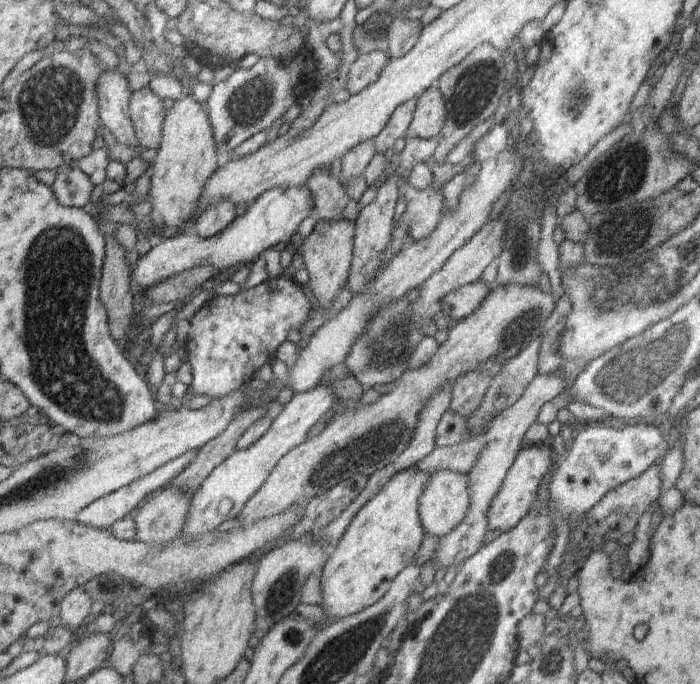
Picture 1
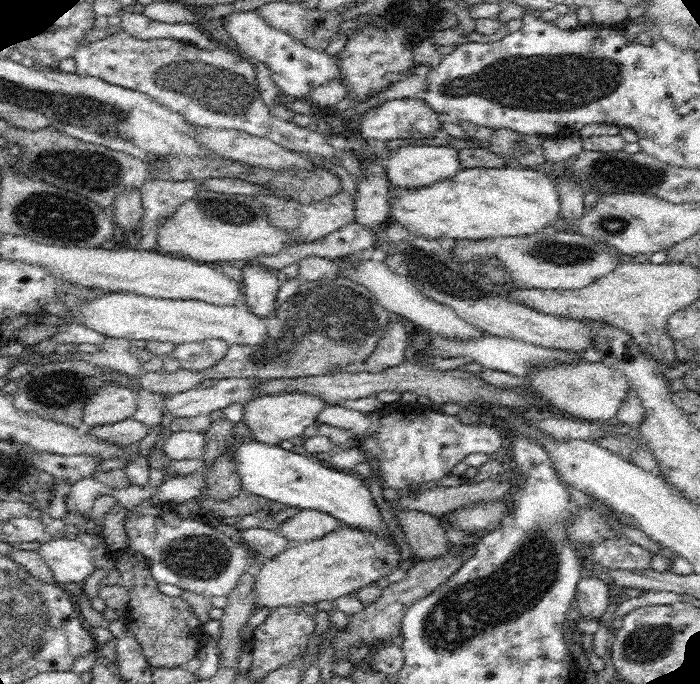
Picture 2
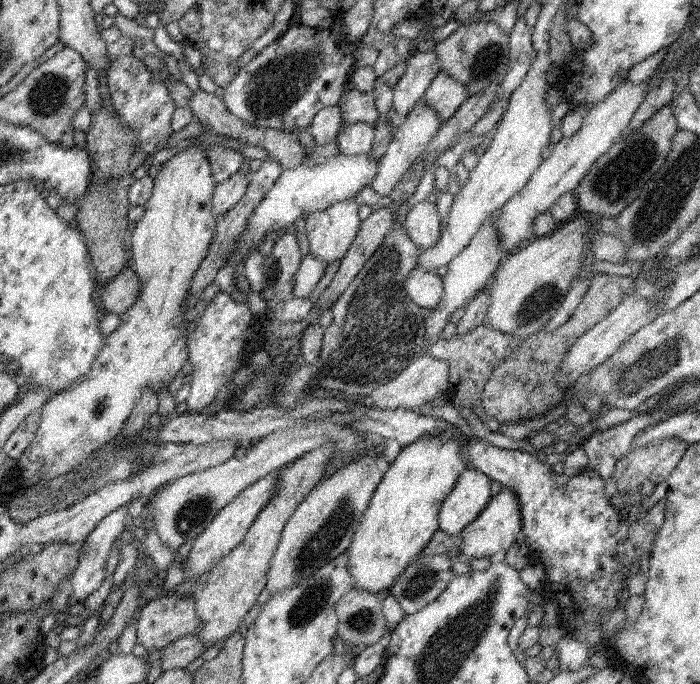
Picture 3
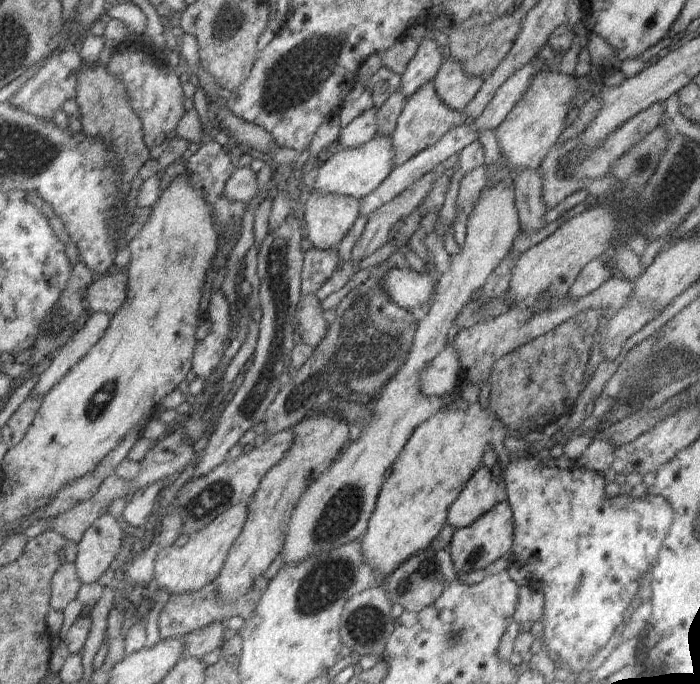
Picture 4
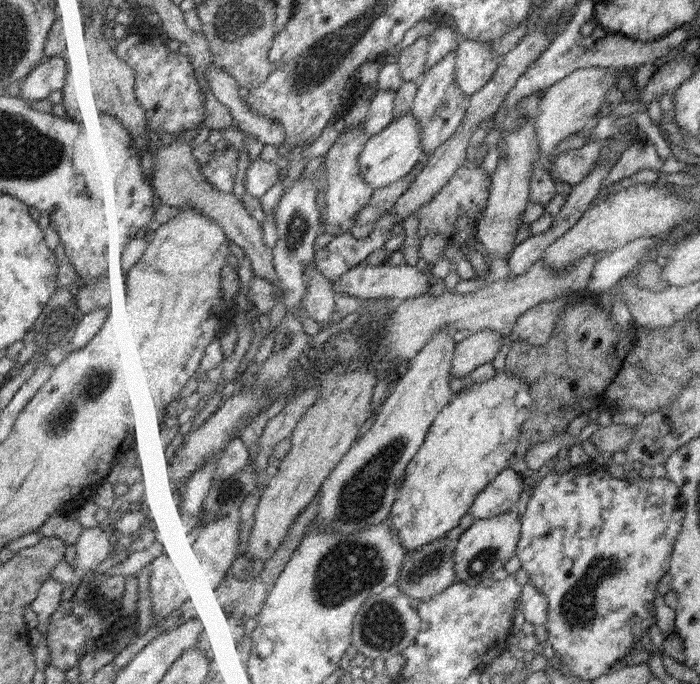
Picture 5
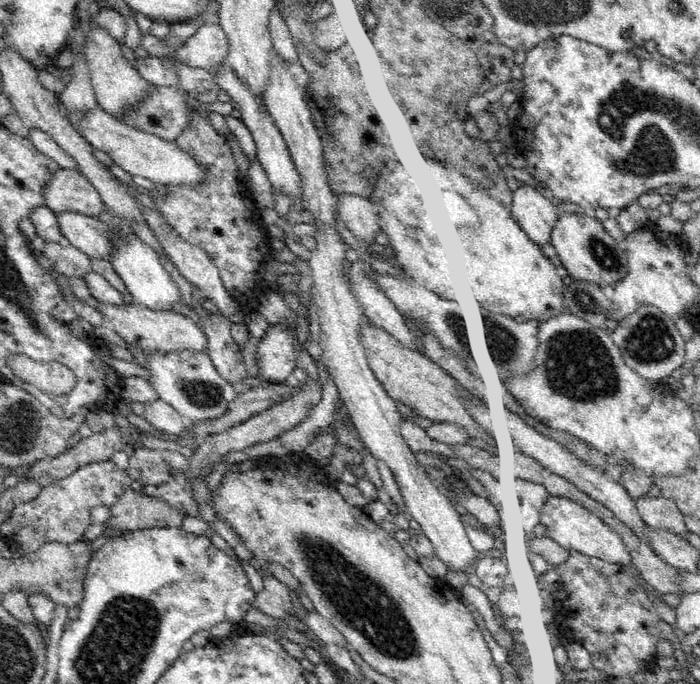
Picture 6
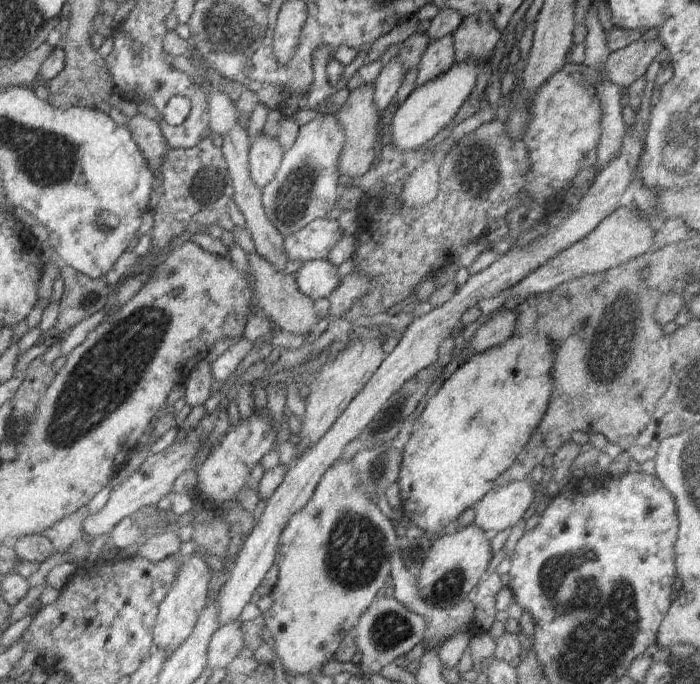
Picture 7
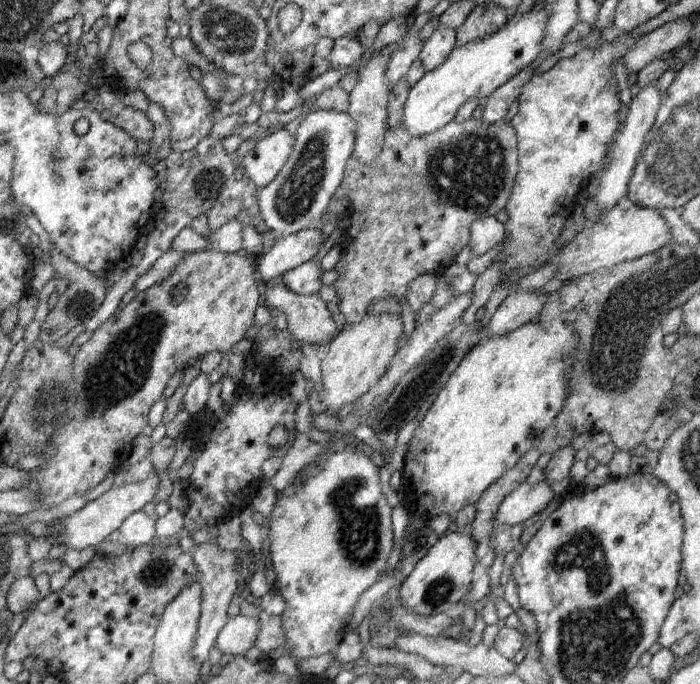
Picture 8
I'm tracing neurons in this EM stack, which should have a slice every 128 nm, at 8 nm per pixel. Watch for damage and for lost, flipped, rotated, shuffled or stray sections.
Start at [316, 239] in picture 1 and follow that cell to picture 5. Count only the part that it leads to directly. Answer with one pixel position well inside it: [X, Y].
[346, 194]

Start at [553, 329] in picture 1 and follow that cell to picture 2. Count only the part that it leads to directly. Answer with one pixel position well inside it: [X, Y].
[161, 198]

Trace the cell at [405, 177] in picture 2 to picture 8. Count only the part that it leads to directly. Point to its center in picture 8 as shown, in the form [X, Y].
[527, 501]

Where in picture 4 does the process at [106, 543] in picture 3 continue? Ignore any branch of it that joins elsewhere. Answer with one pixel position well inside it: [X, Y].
[103, 543]

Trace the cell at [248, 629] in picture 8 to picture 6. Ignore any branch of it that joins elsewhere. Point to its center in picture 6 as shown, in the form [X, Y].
[660, 512]

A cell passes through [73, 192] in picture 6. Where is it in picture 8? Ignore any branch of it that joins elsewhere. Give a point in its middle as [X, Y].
[485, 20]

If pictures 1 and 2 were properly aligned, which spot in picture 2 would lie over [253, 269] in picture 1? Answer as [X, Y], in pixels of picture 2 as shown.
[345, 463]

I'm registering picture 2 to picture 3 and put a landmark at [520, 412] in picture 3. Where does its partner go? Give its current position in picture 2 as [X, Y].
[311, 162]

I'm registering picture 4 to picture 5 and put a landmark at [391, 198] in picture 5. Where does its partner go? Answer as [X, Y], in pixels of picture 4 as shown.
[378, 202]

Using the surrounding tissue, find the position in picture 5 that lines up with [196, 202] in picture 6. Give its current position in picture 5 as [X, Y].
[487, 179]

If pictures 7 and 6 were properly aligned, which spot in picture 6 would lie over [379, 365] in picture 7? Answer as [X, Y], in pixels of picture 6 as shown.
[367, 318]

